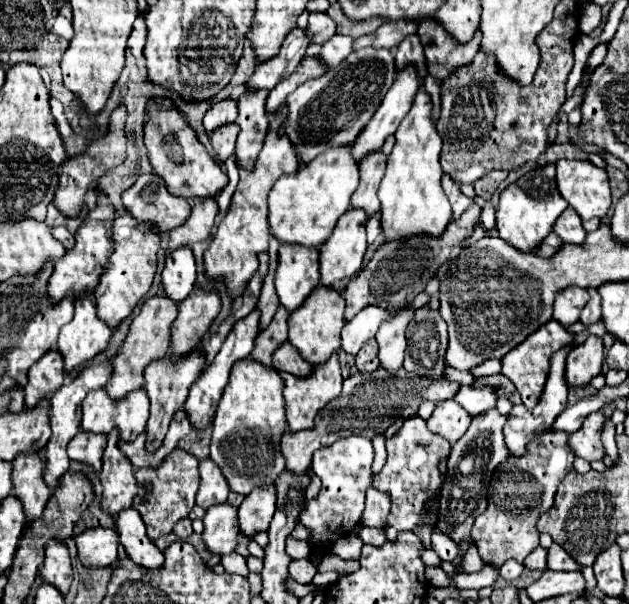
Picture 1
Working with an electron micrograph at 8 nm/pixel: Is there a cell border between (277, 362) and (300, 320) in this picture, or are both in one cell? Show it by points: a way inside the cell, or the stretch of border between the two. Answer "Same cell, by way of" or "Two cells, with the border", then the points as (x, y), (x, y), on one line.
Two cells, with the border (288, 341), (293, 347), (295, 347), (295, 349), (298, 349), (298, 352), (302, 355), (302, 358), (304, 358), (304, 360), (307, 360), (312, 365)

